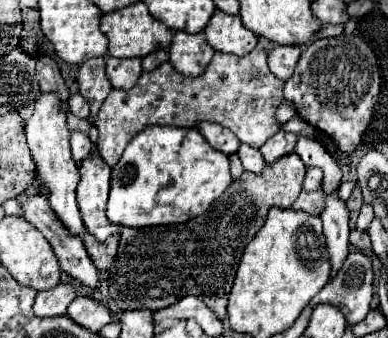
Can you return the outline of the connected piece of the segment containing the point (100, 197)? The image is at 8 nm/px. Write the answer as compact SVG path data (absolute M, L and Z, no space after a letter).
M91 153L79 165L79 173L81 173L81 181L77 185L77 203L83 223L97 241L105 241L113 233L121 231L119 225L113 225L105 217L111 169L109 165L103 163L103 159L97 153Z

